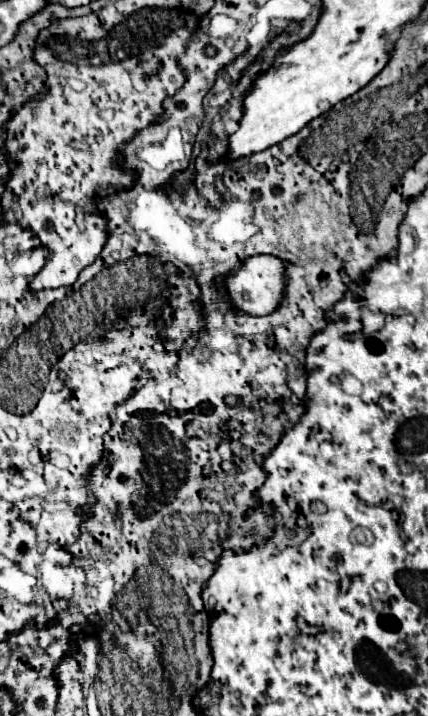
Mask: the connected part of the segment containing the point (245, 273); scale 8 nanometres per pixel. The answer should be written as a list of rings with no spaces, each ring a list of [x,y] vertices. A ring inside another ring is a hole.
[[[255,256],[255,258],[249,258],[247,262],[243,262],[239,272],[227,280],[227,290],[231,292],[237,308],[251,316],[267,316],[267,314],[275,312],[285,298],[287,266],[289,264],[277,256]]]

